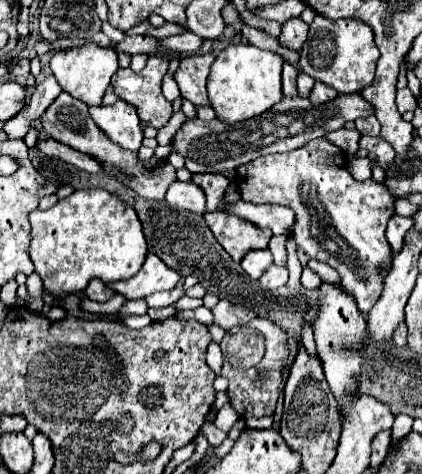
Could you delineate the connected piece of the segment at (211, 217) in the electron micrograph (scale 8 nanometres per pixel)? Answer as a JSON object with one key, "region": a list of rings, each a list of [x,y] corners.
{"region":[[[209,212],[203,218],[215,234],[217,242],[229,252],[229,256],[237,264],[243,260],[243,254],[247,254],[247,250],[267,248],[269,238],[273,236],[271,230],[257,228],[255,224],[227,212]]]}

